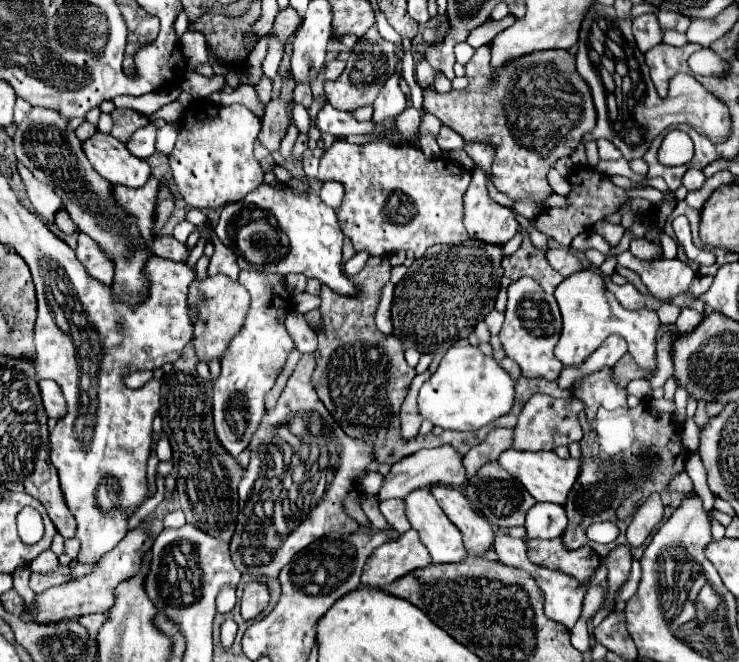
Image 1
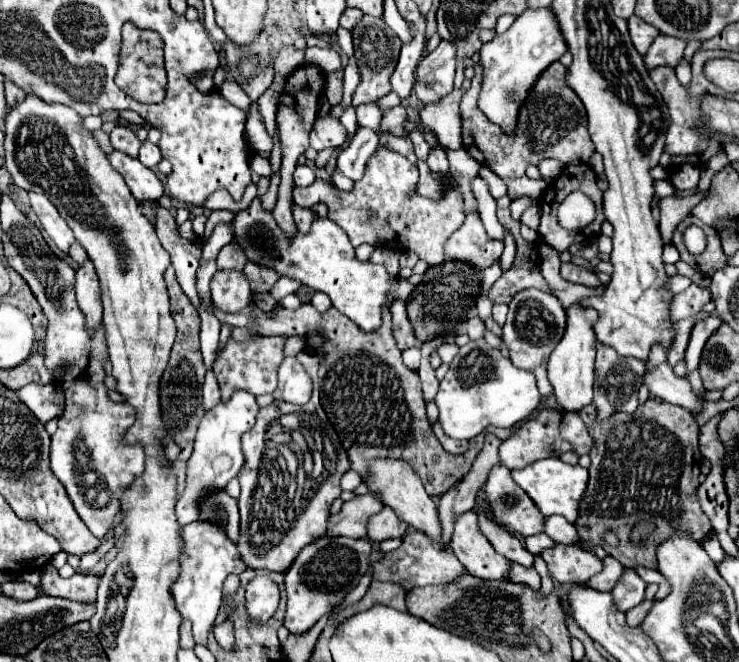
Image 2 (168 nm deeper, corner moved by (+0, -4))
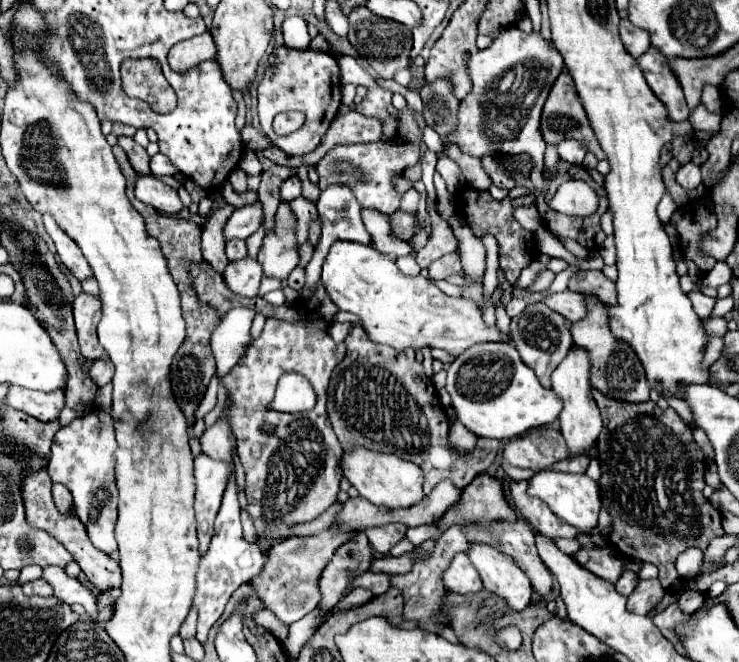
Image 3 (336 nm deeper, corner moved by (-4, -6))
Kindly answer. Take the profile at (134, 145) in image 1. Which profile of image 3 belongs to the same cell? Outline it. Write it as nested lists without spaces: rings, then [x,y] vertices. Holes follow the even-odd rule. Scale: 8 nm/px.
[[[158,152],[156,156],[150,158],[150,172],[154,176],[164,176],[164,174],[172,176],[172,174],[176,174],[176,166],[170,162],[168,156],[164,156],[164,154]]]

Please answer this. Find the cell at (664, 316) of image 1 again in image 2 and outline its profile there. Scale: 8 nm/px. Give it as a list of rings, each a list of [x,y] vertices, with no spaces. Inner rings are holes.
[[[692,284],[688,290],[674,296],[672,318],[682,320],[682,318],[688,318],[688,316],[694,316],[704,308],[704,304],[708,300],[710,300],[710,290]]]

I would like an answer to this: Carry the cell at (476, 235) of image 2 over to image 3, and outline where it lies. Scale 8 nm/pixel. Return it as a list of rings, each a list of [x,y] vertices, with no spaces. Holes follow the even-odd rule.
[[[458,252],[446,254],[444,258],[438,258],[436,262],[432,262],[432,266],[428,266],[428,272],[430,272],[430,278],[434,278],[434,280],[442,280],[442,278],[448,278],[452,274],[466,278],[462,264],[460,264],[460,258],[458,258]]]

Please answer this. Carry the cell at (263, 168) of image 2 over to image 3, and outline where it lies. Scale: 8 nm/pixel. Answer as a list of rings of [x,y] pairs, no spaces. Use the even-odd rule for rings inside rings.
[[[244,150],[244,156],[240,158],[240,168],[248,174],[248,176],[260,176],[262,174],[262,162],[258,160],[254,150]]]

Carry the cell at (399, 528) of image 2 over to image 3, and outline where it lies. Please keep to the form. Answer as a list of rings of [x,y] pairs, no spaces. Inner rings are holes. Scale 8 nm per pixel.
[[[394,522],[394,524],[384,524],[384,526],[372,526],[366,530],[366,536],[370,540],[370,544],[380,552],[380,554],[388,554],[388,550],[398,544],[406,534],[406,526],[402,522]]]

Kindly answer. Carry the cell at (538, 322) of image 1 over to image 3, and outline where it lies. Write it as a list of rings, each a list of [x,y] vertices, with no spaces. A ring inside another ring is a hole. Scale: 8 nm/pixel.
[[[536,302],[536,304],[528,306],[528,310],[524,310],[524,314],[518,314],[516,318],[512,318],[510,338],[516,346],[522,362],[528,364],[528,368],[532,368],[536,372],[536,376],[544,388],[550,388],[552,370],[562,362],[568,348],[572,346],[572,334],[570,334],[568,320],[560,318],[560,314],[556,314],[554,310],[548,310],[548,306],[544,306],[544,302]]]

